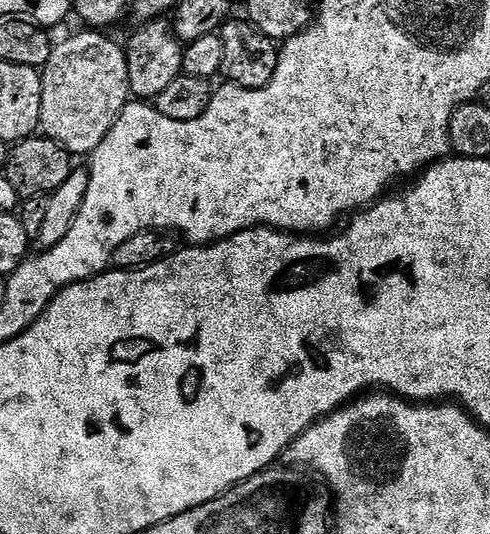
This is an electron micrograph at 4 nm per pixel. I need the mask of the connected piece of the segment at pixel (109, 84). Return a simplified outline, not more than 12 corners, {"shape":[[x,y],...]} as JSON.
{"shape":[[82,29],[40,71],[41,134],[94,152],[132,99],[123,44]]}

